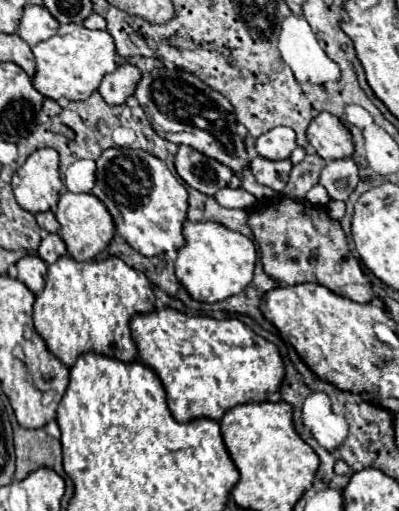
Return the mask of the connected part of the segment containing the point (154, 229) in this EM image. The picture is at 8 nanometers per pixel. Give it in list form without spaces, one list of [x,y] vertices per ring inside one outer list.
[[[111,147],[97,159],[97,179],[93,195],[105,203],[113,215],[117,233],[141,255],[155,257],[179,251],[185,245],[183,223],[187,221],[187,189],[155,155],[143,149]]]

